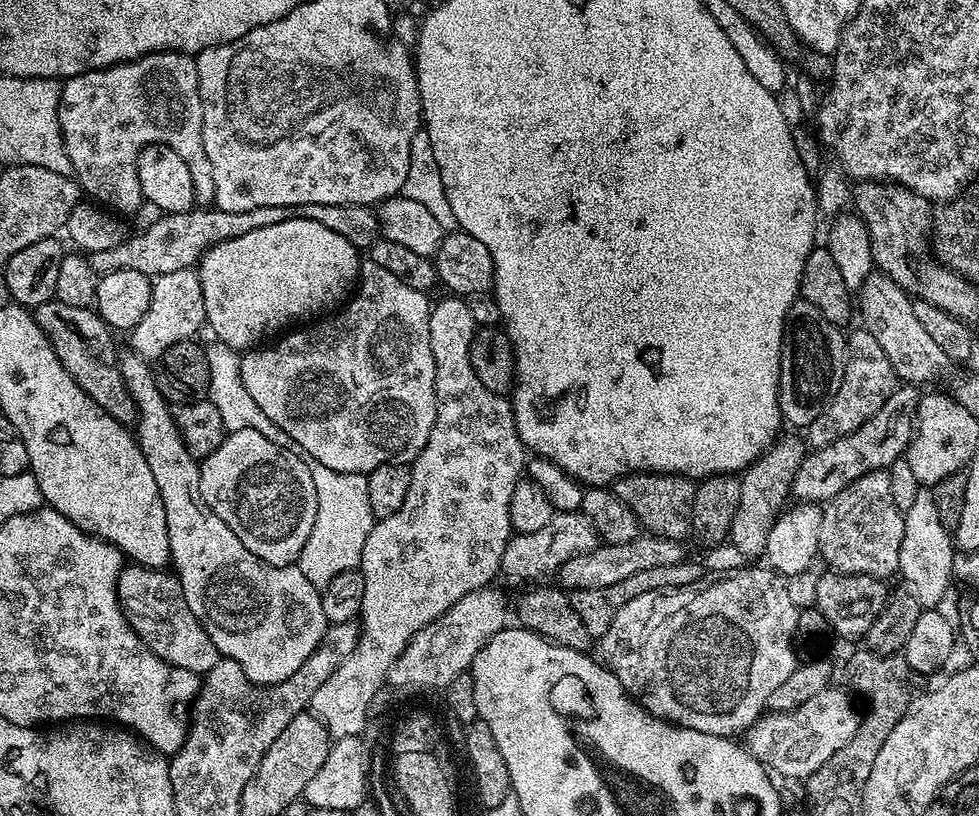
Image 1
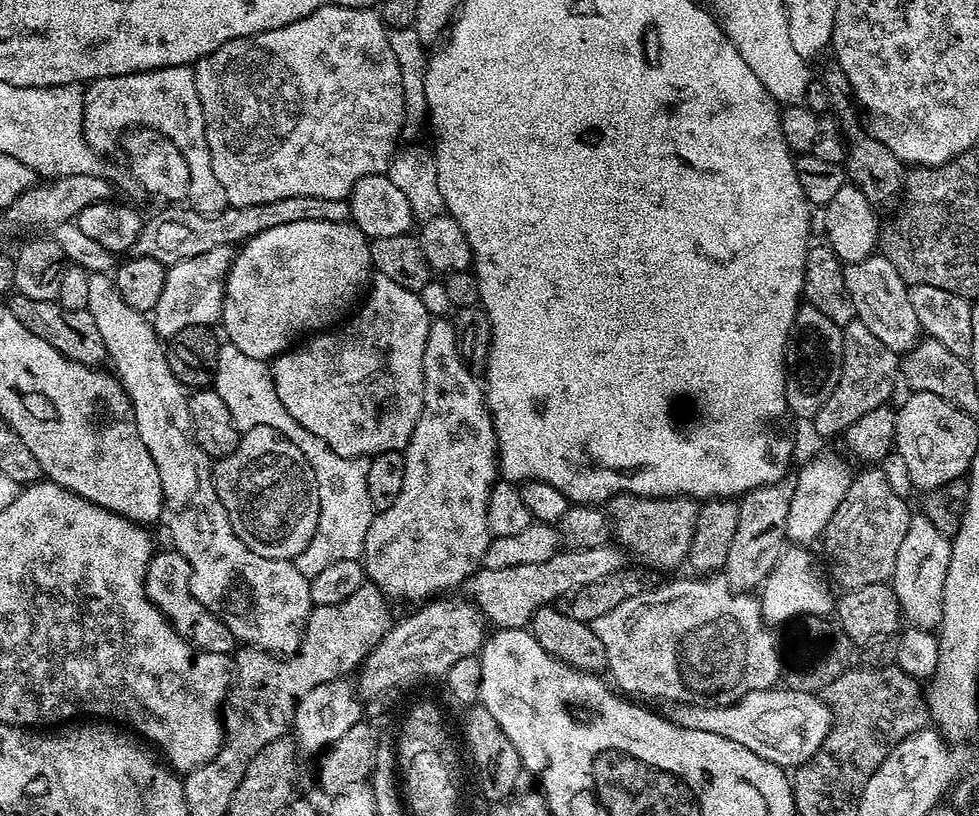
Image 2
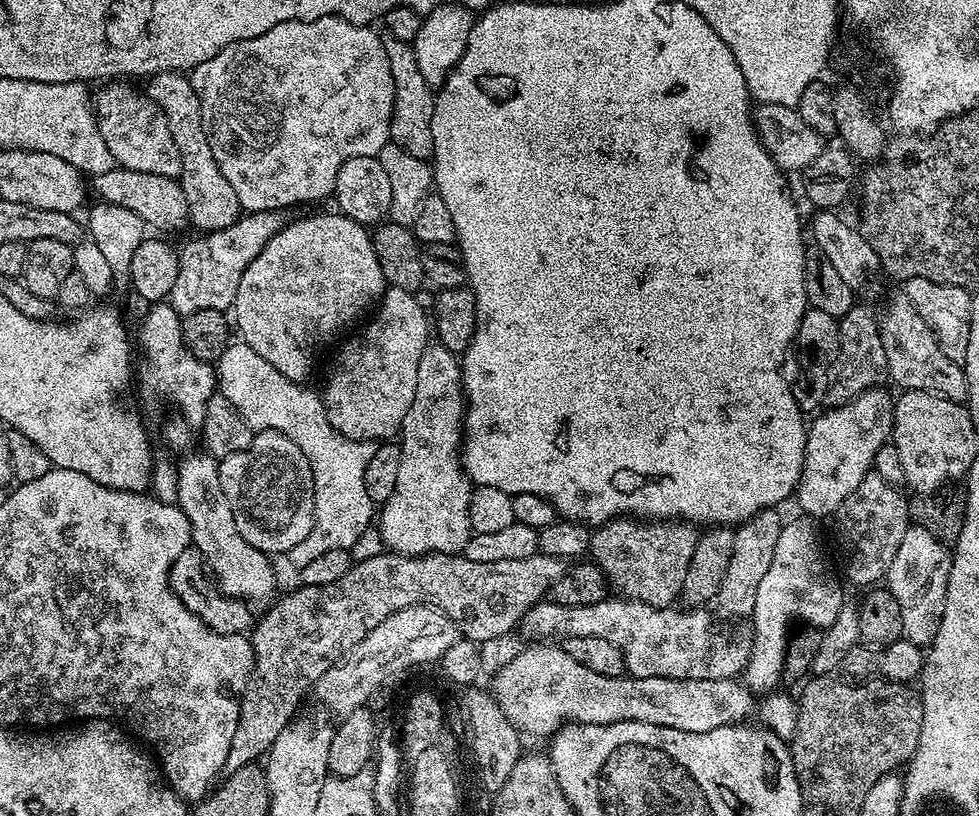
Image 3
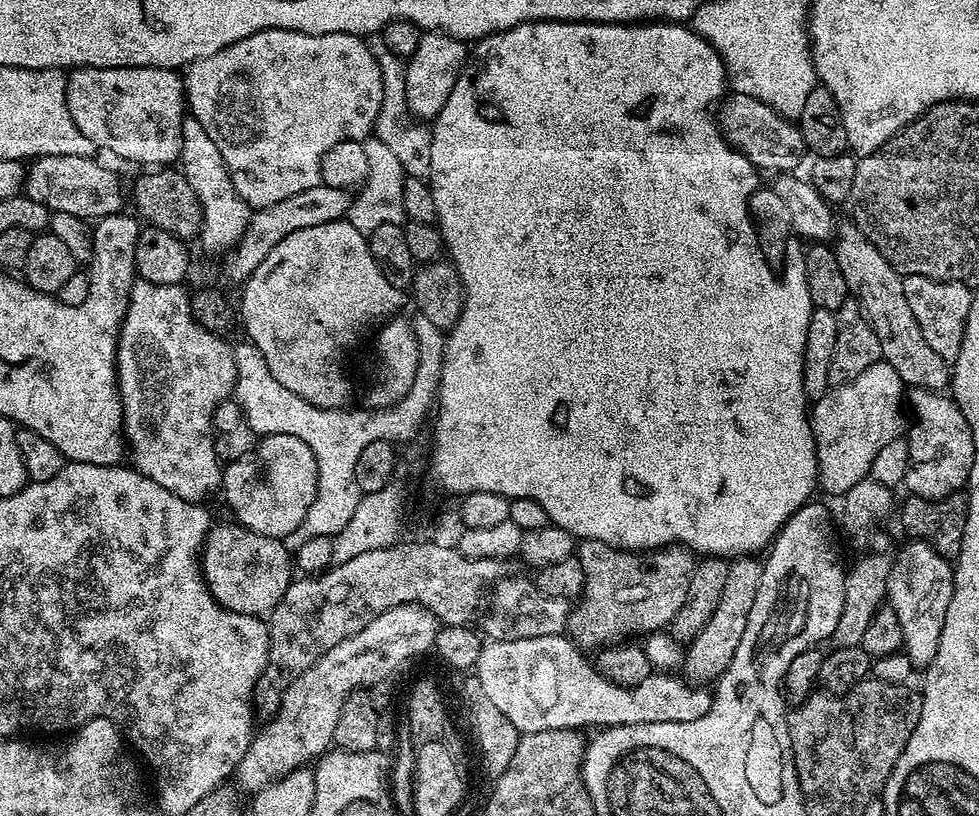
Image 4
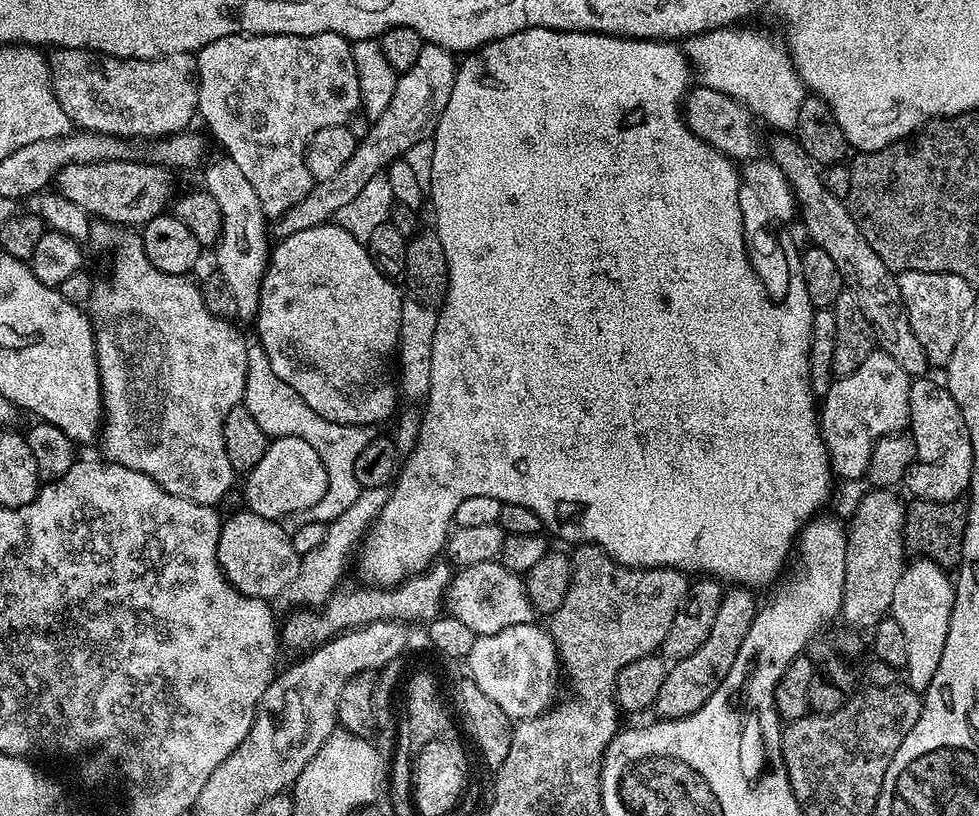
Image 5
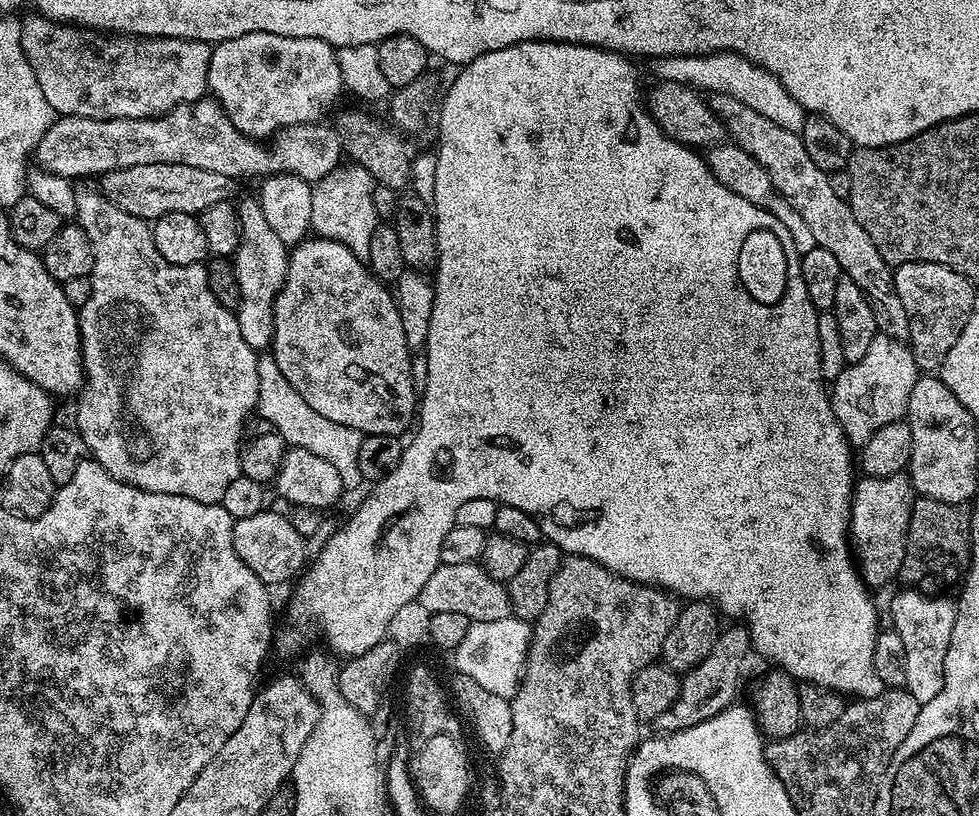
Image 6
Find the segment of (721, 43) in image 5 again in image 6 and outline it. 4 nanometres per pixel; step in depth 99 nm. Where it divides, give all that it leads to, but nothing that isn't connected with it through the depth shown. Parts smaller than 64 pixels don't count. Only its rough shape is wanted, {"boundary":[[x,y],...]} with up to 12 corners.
{"boundary":[[736,52],[657,56],[657,81],[721,92],[798,132],[804,107]]}

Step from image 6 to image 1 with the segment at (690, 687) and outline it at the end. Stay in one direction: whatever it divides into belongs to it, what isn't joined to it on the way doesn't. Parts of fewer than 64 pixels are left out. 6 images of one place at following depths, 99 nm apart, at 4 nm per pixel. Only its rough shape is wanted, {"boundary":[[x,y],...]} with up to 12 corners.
{"boundary":[[777,435],[740,476],[730,533],[744,556],[766,542],[806,455]]}

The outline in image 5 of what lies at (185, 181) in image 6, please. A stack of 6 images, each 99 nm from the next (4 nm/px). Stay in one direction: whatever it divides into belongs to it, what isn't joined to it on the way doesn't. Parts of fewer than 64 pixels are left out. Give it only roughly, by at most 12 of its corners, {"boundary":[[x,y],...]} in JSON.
{"boundary":[[135,159],[71,164],[54,188],[89,217],[143,226],[173,173]]}

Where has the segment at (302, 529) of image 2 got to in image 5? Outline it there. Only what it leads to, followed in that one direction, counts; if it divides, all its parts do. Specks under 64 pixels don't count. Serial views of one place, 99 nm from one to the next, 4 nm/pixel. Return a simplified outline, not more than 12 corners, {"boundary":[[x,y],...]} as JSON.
{"boundary":[[277,436],[243,477],[247,511],[277,522],[326,494],[302,438]]}

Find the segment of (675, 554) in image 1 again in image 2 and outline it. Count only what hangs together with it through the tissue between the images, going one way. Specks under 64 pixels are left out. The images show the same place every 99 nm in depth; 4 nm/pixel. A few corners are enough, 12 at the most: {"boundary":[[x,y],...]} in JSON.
{"boundary":[[568,548],[534,566],[483,566],[467,599],[523,628],[562,594],[625,567],[623,548]]}

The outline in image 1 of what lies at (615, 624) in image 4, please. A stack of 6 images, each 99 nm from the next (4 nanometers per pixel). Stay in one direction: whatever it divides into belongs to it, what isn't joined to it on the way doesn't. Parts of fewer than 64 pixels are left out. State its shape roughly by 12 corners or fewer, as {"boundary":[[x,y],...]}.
{"boundary":[[627,472],[612,492],[641,529],[683,541],[697,481]]}

